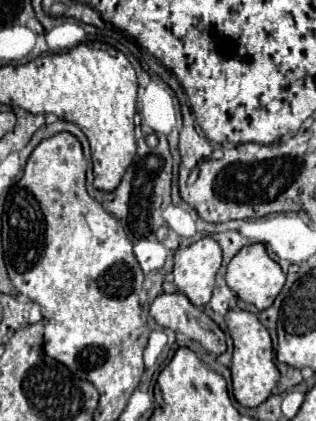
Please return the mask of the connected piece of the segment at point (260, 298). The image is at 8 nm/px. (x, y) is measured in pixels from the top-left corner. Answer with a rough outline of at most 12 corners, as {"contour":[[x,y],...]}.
{"contour":[[252,243],[228,263],[226,283],[258,311],[282,291],[286,275]]}

